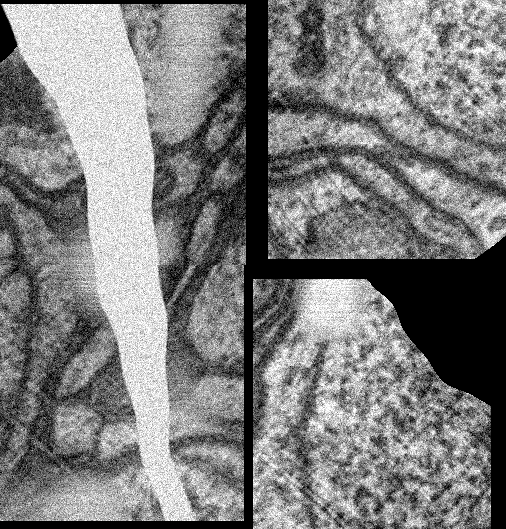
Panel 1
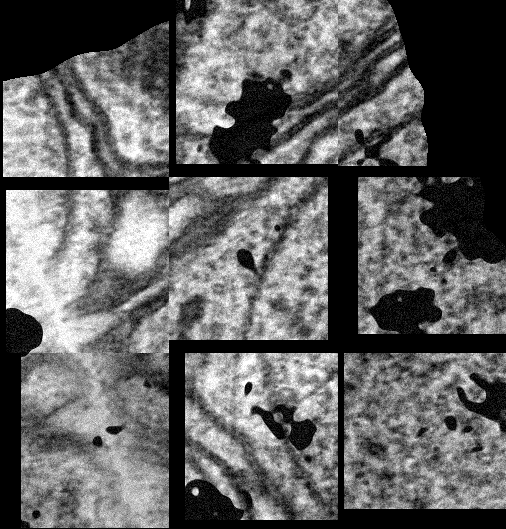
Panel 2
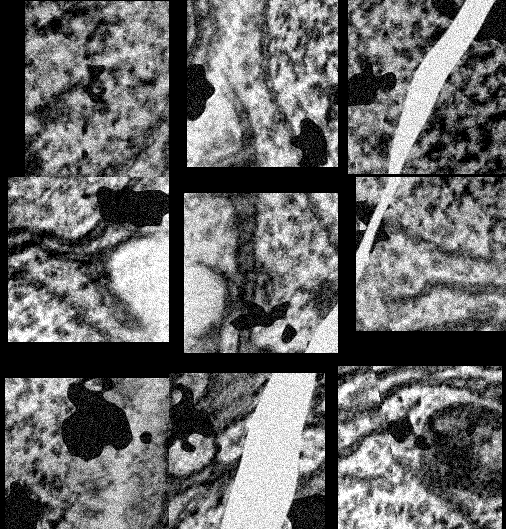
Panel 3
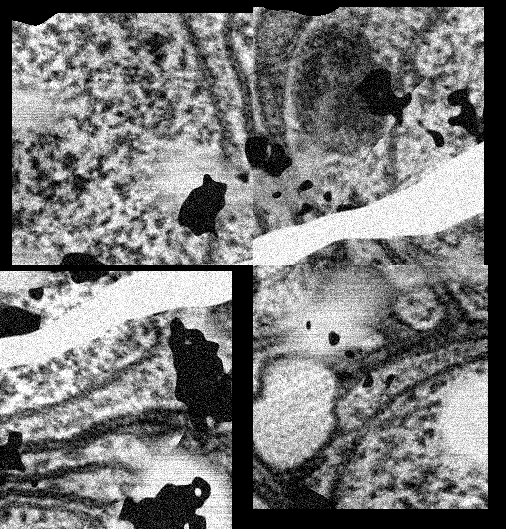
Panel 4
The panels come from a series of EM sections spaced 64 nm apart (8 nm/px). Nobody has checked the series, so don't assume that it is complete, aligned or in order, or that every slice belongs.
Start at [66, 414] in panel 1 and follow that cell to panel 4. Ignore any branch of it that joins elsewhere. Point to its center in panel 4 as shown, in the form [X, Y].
[421, 308]

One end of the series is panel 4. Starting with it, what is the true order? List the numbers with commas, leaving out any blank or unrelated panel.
4, 3, 2, 1

